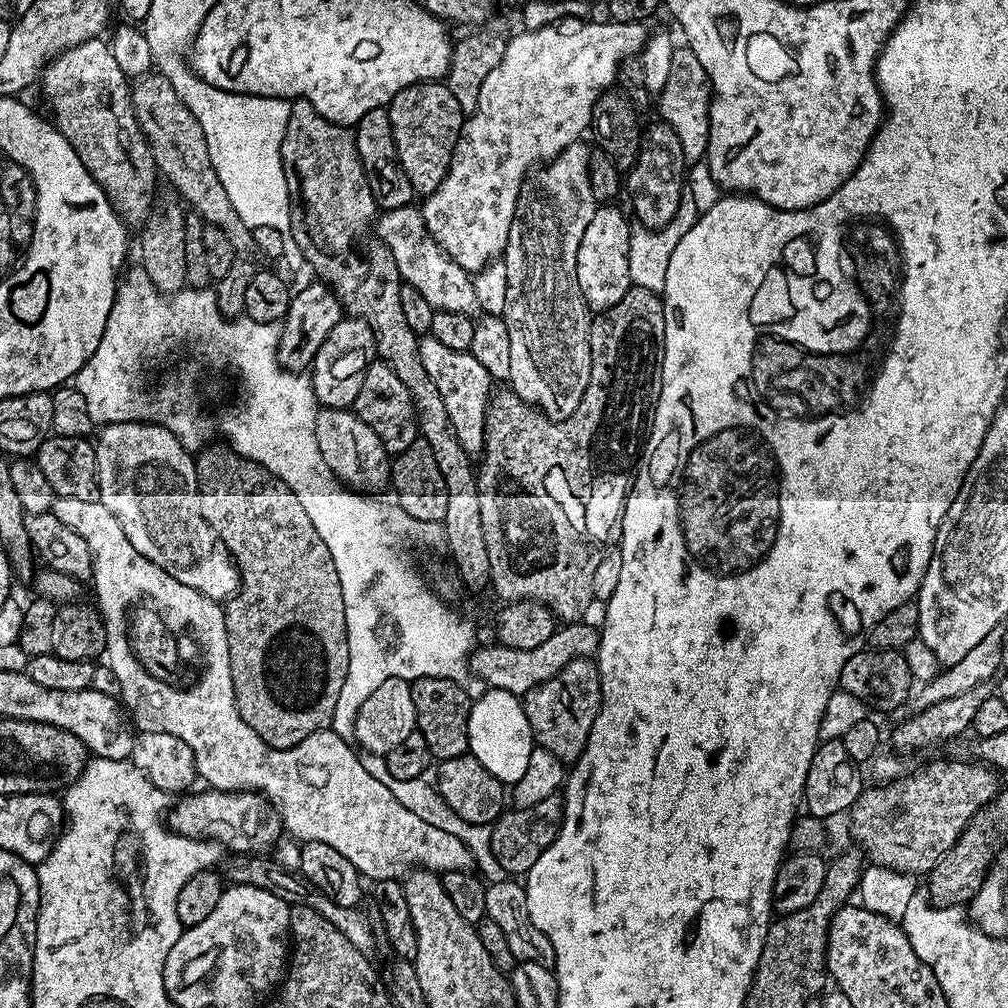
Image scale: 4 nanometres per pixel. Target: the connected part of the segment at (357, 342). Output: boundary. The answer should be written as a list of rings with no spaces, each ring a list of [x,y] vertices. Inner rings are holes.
[[[342,318],[338,326],[334,326],[330,334],[326,334],[326,342],[322,342],[310,365],[312,389],[316,395],[317,405],[351,409],[358,398],[358,390],[362,390],[362,378],[368,365],[376,355],[376,339],[366,321]]]

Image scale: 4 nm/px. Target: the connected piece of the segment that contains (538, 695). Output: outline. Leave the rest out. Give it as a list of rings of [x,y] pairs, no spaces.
[[[595,659],[575,660],[567,664],[560,673],[546,682],[537,684],[535,688],[525,692],[522,697],[522,716],[532,727],[532,736],[539,747],[550,750],[554,758],[565,762],[575,762],[586,750],[586,742],[590,738],[590,730],[594,726],[594,718],[600,709],[600,671],[596,669]]]

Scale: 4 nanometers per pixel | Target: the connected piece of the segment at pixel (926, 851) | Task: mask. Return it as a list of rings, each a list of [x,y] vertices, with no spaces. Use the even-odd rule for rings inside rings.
[[[932,760],[917,772],[909,771],[903,776],[897,776],[895,780],[877,783],[877,788],[865,787],[846,816],[852,827],[852,836],[856,839],[855,847],[867,859],[869,856],[868,860],[878,867],[892,868],[917,878],[931,872],[932,867],[955,846],[960,835],[967,830],[968,823],[987,809],[998,795],[997,773],[983,763],[975,763],[967,764],[964,760]]]

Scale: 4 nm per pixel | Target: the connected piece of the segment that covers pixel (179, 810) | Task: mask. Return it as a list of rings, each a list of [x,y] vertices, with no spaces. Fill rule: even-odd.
[[[251,790],[246,792],[203,791],[193,791],[175,801],[174,807],[166,816],[166,823],[173,832],[195,840],[215,840],[232,854],[263,853],[268,850],[264,848],[270,847],[279,836],[282,836],[280,813],[272,807],[267,796]]]

